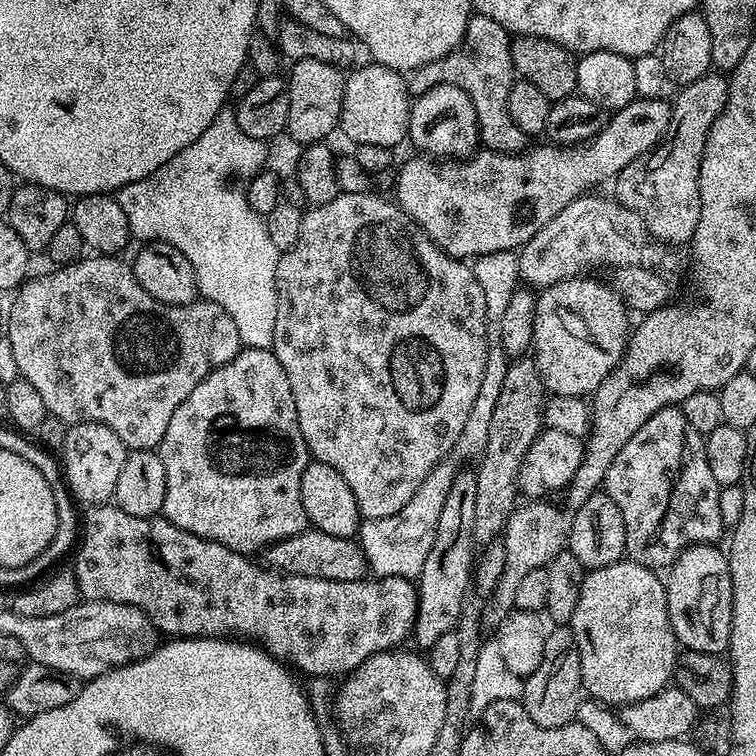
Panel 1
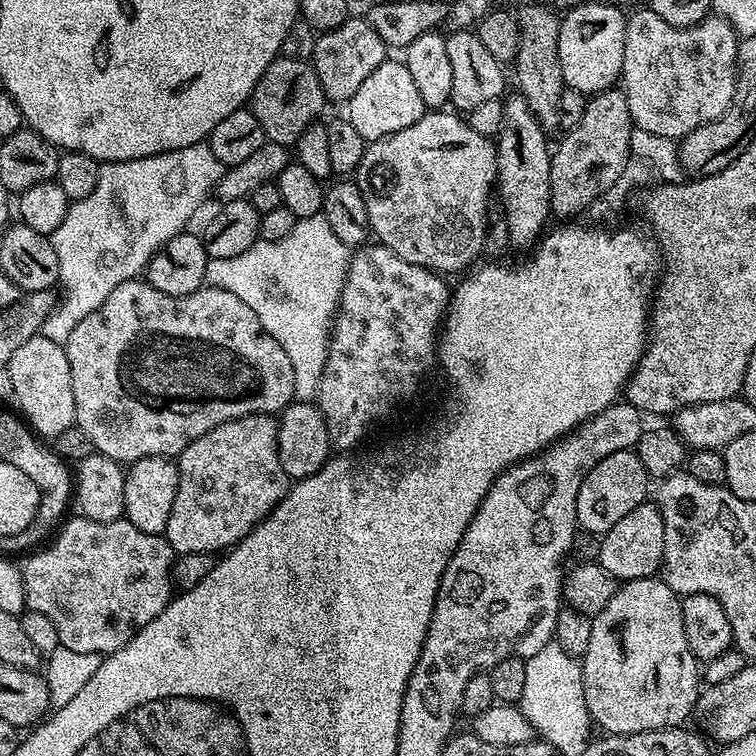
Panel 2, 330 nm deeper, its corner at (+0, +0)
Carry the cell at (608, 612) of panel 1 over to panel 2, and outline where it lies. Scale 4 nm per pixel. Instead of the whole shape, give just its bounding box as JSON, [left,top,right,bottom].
[582,576,702,736]

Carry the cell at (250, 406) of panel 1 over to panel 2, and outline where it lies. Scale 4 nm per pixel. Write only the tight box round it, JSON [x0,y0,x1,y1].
[162,412,290,553]

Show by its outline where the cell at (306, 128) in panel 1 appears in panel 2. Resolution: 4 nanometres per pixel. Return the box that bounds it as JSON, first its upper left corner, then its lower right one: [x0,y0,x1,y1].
[314,18,386,101]

